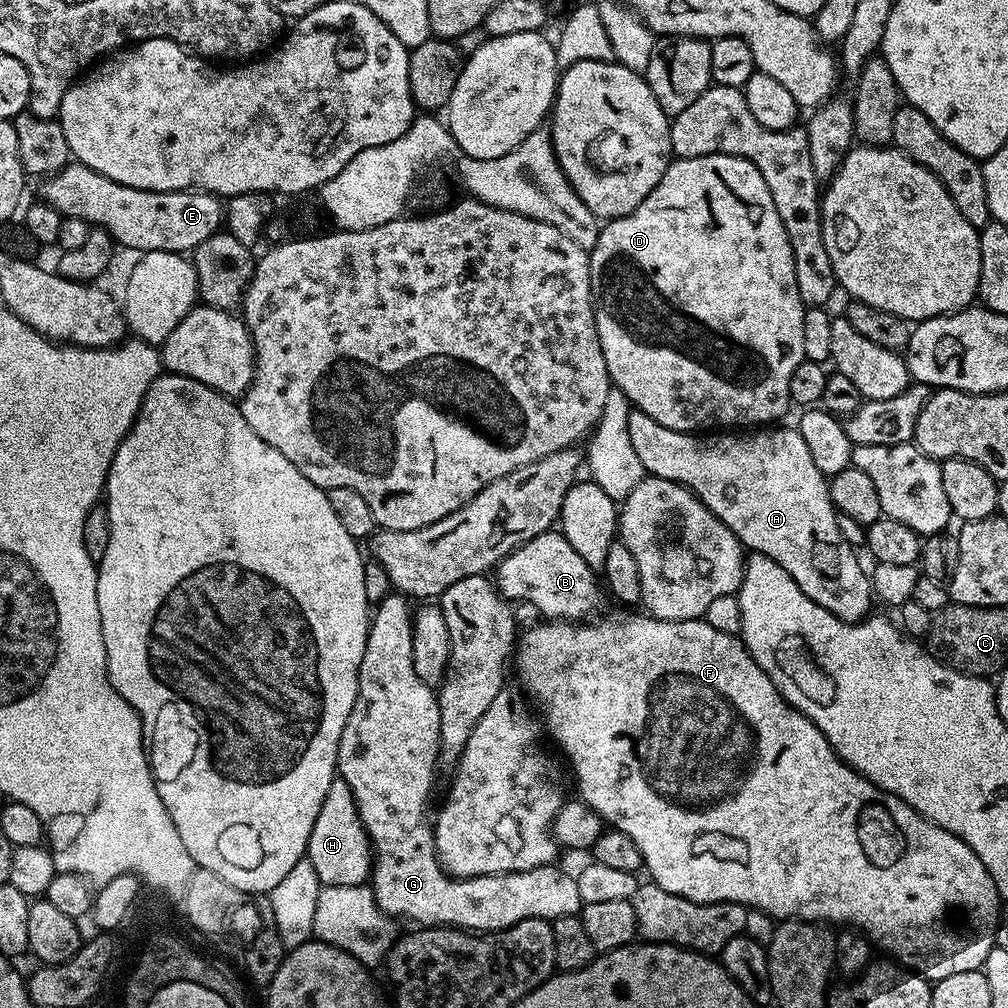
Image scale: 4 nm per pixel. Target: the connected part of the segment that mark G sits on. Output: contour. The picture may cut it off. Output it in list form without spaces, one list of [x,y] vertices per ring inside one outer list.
[[[389,594],[384,597],[383,600],[380,601],[379,604],[375,605],[374,611],[370,616],[370,623],[368,625],[368,637],[366,638],[366,650],[362,654],[362,662],[360,663],[360,669],[358,670],[358,694],[354,698],[354,706],[350,710],[350,718],[346,718],[346,726],[342,730],[342,738],[338,742],[338,758],[336,759],[336,771],[338,773],[339,779],[344,780],[346,782],[346,786],[350,786],[352,788],[352,797],[354,798],[354,802],[358,806],[358,814],[362,818],[362,826],[365,830],[368,831],[368,840],[372,843],[373,850],[373,858],[372,858],[372,874],[370,877],[370,887],[372,889],[372,893],[374,894],[374,898],[376,899],[377,906],[386,913],[390,918],[401,918],[400,916],[405,916],[408,920],[413,920],[413,925],[416,926],[443,926],[445,928],[458,928],[466,932],[475,932],[477,934],[483,934],[486,932],[500,932],[503,928],[509,928],[510,926],[514,926],[518,922],[522,922],[523,920],[546,920],[553,921],[558,918],[562,918],[563,916],[575,916],[579,913],[582,907],[582,901],[580,899],[580,895],[578,894],[578,882],[576,881],[575,875],[570,871],[563,872],[562,869],[556,868],[557,866],[553,866],[552,864],[547,864],[546,866],[542,866],[541,868],[535,868],[534,870],[526,870],[525,872],[507,872],[506,874],[498,874],[497,876],[475,876],[474,878],[470,878],[469,880],[458,880],[455,876],[448,875],[447,872],[444,871],[440,866],[439,860],[436,859],[436,833],[434,831],[433,821],[430,819],[430,812],[428,816],[428,799],[432,796],[432,787],[436,784],[436,772],[438,773],[438,765],[440,763],[440,723],[438,722],[438,702],[436,701],[437,693],[430,686],[426,686],[426,682],[422,682],[422,678],[418,678],[418,674],[414,674],[414,662],[412,661],[412,655],[414,654],[414,638],[412,637],[412,614],[414,611],[413,605],[411,604],[409,597],[403,594]]]

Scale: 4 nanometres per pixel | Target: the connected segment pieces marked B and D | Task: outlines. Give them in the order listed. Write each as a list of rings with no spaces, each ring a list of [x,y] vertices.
[[[560,530],[538,534],[502,558],[494,569],[494,583],[505,600],[521,600],[537,608],[544,615],[541,617],[552,622],[584,622],[595,617],[600,604],[600,588],[602,592],[597,573],[570,546]]]
[[[714,154],[713,156],[699,156],[698,158],[676,158],[669,163],[668,169],[658,178],[658,186],[638,202],[638,206],[630,214],[618,216],[615,220],[609,220],[601,227],[598,238],[588,254],[590,262],[590,290],[592,291],[592,305],[594,306],[594,322],[598,330],[598,342],[602,342],[602,354],[606,358],[606,370],[610,374],[615,391],[621,392],[632,403],[631,407],[642,414],[650,414],[654,422],[662,422],[662,426],[670,426],[670,430],[678,430],[685,434],[700,434],[705,430],[736,430],[739,424],[754,424],[750,426],[772,426],[787,414],[792,404],[790,398],[790,378],[794,378],[794,370],[804,360],[802,350],[802,318],[806,305],[798,294],[798,282],[794,279],[794,254],[790,246],[790,238],[786,234],[786,226],[774,206],[774,198],[770,198],[770,186],[766,186],[766,178],[758,174],[758,170],[746,158],[727,156],[726,154]]]

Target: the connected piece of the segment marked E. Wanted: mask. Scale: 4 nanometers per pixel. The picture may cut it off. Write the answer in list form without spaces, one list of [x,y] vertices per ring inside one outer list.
[[[69,162],[62,170],[47,177],[40,188],[39,199],[54,206],[60,215],[82,218],[97,228],[105,228],[113,241],[124,248],[133,248],[136,254],[150,251],[168,251],[191,254],[206,238],[221,231],[226,220],[226,208],[221,197],[210,192],[155,192],[145,188],[126,186],[98,174],[90,166]]]

